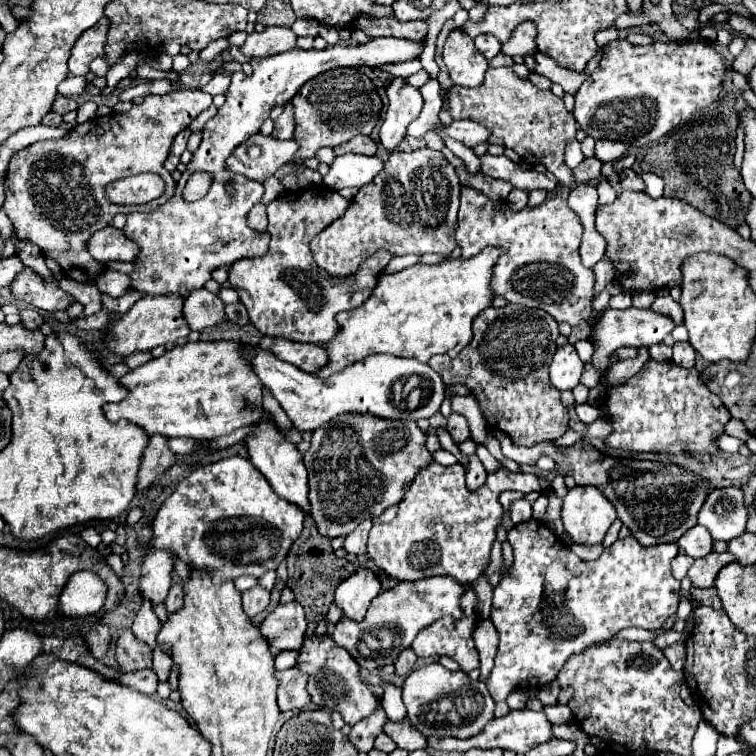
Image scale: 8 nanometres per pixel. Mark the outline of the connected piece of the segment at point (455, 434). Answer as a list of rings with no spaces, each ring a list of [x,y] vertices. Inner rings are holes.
[[[451,413],[447,417],[447,431],[451,433],[451,437],[453,437],[455,443],[465,441],[469,437],[469,423],[467,423],[467,419],[463,415]]]

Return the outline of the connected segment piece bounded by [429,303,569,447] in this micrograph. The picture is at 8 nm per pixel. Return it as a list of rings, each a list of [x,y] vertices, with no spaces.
[[[507,303],[499,309],[487,307],[473,321],[473,339],[467,347],[461,349],[461,353],[451,361],[447,355],[433,355],[433,359],[429,359],[429,365],[441,375],[445,385],[463,383],[471,389],[489,427],[507,433],[511,441],[519,447],[531,447],[545,439],[559,439],[569,429],[569,413],[561,403],[561,393],[555,387],[551,387],[547,373],[553,351],[557,349],[557,337],[557,321],[541,309],[527,309],[513,303]]]

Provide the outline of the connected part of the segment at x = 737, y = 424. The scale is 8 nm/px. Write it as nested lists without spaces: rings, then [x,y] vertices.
[[[731,419],[731,421],[727,423],[725,433],[733,435],[733,437],[737,437],[737,439],[741,439],[741,441],[747,441],[747,439],[749,439],[749,433],[745,431],[745,423],[741,423],[741,421],[737,421],[737,419]]]

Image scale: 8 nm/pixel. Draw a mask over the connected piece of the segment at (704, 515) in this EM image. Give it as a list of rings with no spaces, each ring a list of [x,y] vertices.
[[[721,487],[705,499],[697,523],[703,525],[715,541],[729,541],[745,533],[747,509],[743,507],[743,493],[737,487]]]

